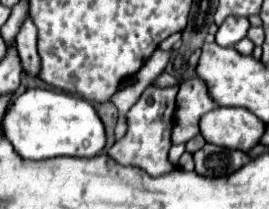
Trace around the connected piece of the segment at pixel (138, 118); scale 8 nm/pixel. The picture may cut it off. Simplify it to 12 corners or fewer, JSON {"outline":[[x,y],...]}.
{"outline":[[148,86],[110,158],[150,176],[168,162],[176,86]]}

